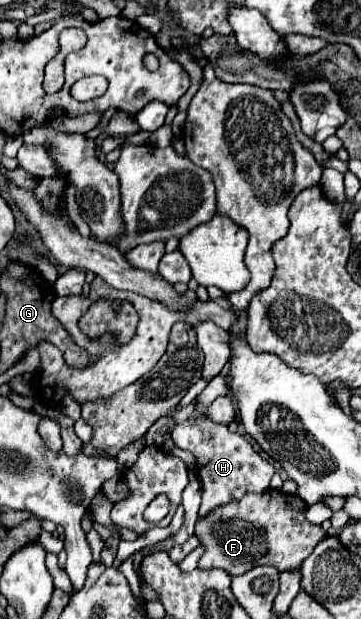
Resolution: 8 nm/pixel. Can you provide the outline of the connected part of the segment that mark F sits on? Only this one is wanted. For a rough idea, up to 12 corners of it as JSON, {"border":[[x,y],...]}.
{"border":[[246,494],[196,522],[198,566],[300,568],[324,536],[304,500]]}

